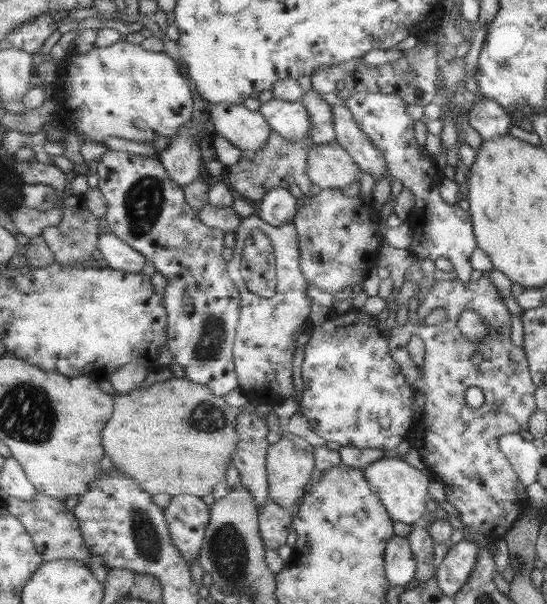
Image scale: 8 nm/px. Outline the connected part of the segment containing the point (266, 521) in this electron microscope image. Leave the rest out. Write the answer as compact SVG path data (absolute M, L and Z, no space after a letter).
M268 499L268 503L260 507L259 528L266 547L275 550L286 545L292 527L290 510L276 503L274 499Z

